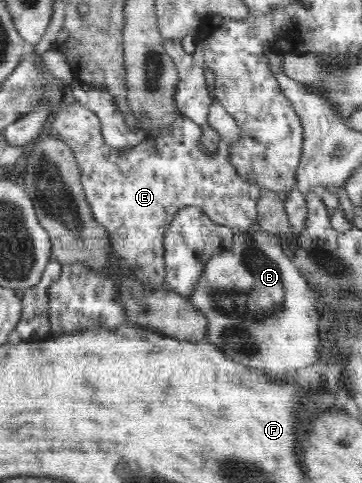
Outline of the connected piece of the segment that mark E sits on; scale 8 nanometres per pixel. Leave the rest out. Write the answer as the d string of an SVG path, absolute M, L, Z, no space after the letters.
M69 98L58 112L52 114L46 128L46 134L55 134L72 149L92 216L109 234L111 256L119 260L123 268L133 270L133 276L143 284L144 288L149 286L151 290L156 290L166 286L164 237L168 225L180 209L196 207L212 222L245 232L257 222L258 198L264 188L244 182L228 162L228 149L240 138L238 123L215 100L209 107L208 125L220 135L220 142L212 154L206 153L200 147L200 134L202 134L200 127L195 127L193 121L184 116L176 118L170 129L156 134L155 137L146 137L140 144L128 147L128 150L123 150L123 147L108 148L100 131L98 115Z

